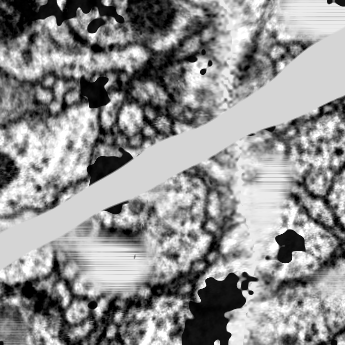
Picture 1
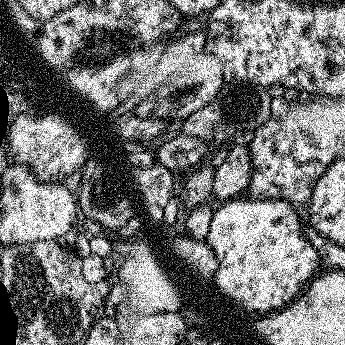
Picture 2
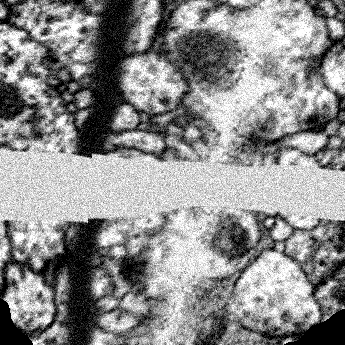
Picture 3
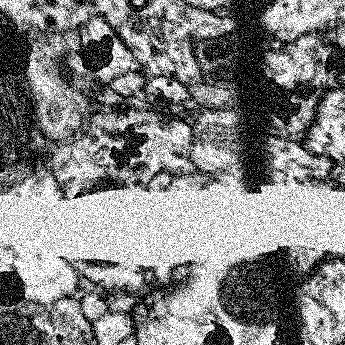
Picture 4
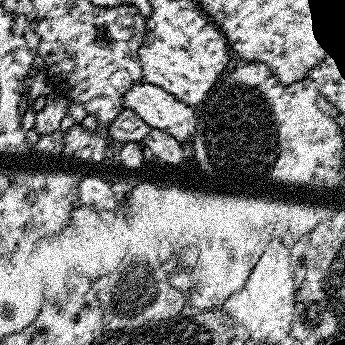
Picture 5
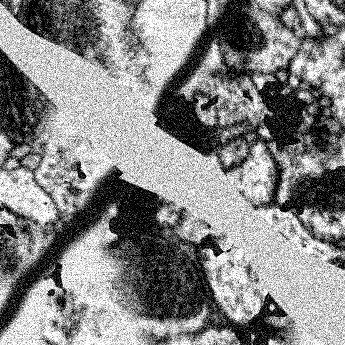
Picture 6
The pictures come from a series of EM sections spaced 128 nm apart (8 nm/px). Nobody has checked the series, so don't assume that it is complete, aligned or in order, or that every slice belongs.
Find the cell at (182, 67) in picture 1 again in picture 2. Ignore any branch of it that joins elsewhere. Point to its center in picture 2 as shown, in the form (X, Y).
(191, 89)

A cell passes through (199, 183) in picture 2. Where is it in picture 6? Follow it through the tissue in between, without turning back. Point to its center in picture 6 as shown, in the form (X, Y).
(165, 208)

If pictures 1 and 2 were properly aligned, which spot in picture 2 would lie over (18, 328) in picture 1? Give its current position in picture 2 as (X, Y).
(45, 284)

